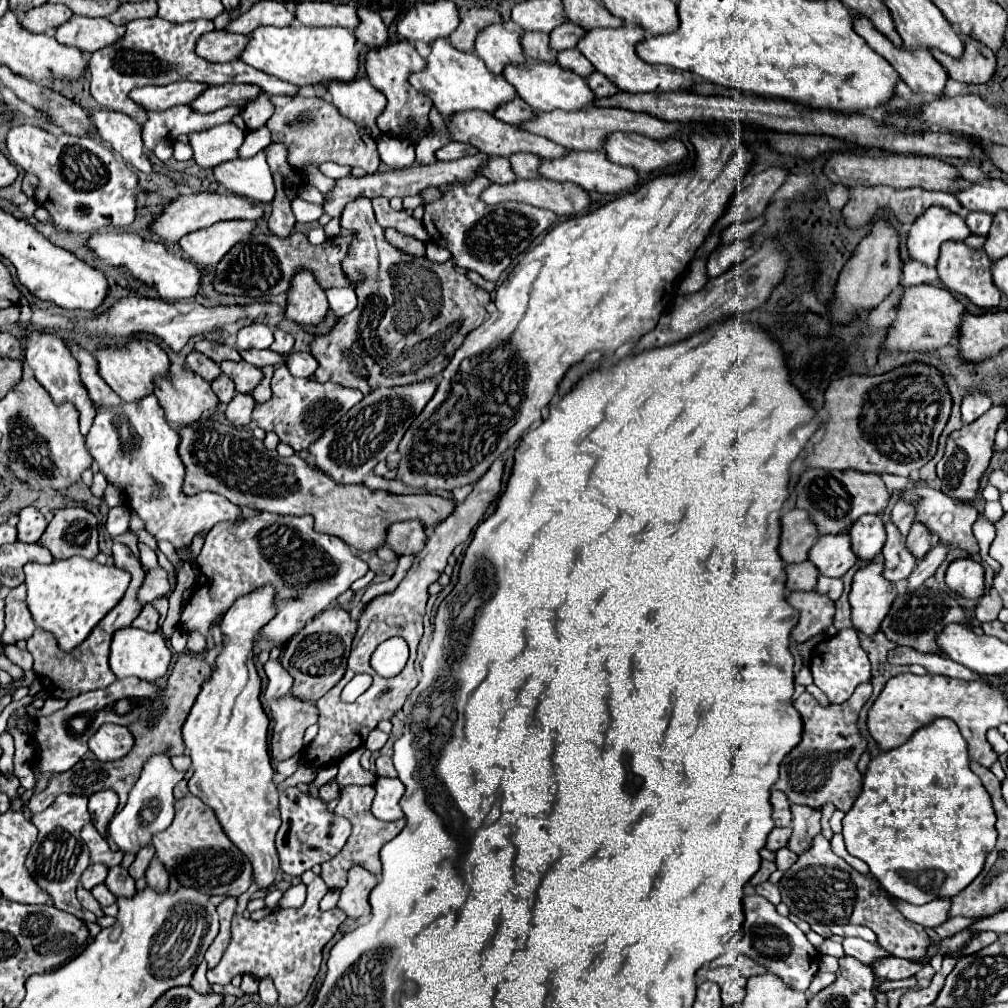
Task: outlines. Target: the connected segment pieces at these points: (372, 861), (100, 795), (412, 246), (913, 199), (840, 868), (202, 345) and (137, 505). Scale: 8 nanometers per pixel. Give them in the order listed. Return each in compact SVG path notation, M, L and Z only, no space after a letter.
M350 785L350 787L342 787L340 789L340 799L338 799L338 805L336 805L334 811L338 815L346 817L352 823L352 835L348 837L344 849L334 859L322 863L322 879L326 881L328 889L342 889L346 885L346 873L348 873L348 869L354 867L354 865L362 865L370 873L380 875L380 871L382 871L382 865L380 865L380 849L390 839L394 839L402 831L402 827L404 827L404 819L392 821L392 823L386 823L386 821L376 819L372 815L372 811L370 811L372 799L374 799L374 787L372 785L368 785L368 787Z
M98 791L90 797L90 813L94 817L94 827L104 835L110 819L114 817L114 811L118 807L118 795L114 791Z
M392 227L386 229L386 239L388 239L394 247L398 247L400 251L404 251L404 253L412 253L412 255L416 255L416 257L422 257L422 255L426 253L422 241L418 241L418 239L414 239L414 237L408 237L408 235L402 235L400 231L396 231L396 229L392 229Z
M852 187L852 197L844 207L844 221L848 227L862 227L866 225L880 209L888 209L892 213L896 213L898 221L904 225L914 223L928 207L932 205L940 205L950 209L952 213L960 213L962 205L958 203L958 199L952 193L942 193L942 191L928 191L928 189L920 189L920 187L912 187L912 189L890 189L890 187Z
M816 835L812 847L804 851L798 861L784 873L778 889L782 895L782 903L790 907L790 913L810 925L866 925L876 933L878 943L894 957L916 963L926 959L926 951L930 947L930 937L926 929L918 923L908 921L896 909L894 899L890 899L890 895L874 881L870 873L862 875L852 869L844 859L834 855L830 849L830 841L822 835Z
M201 339L196 342L194 349L203 353L213 361L216 361L216 363L220 363L220 361L224 361L224 359L234 359L234 361L240 361L240 359L242 359L236 349L230 349L230 347L226 347L226 345L220 345L215 341L207 339Z
M154 395L138 399L138 403L120 403L112 409L98 409L86 445L100 471L108 481L120 485L126 503L132 505L142 519L148 533L156 539L166 539L174 547L192 541L196 533L206 535L212 525L220 521L238 523L240 507L214 495L210 491L198 495L184 495L184 465L178 455L178 433L168 425L164 411Z

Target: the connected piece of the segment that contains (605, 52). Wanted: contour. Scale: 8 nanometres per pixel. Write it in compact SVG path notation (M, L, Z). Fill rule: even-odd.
M616 27L616 29L590 29L578 41L578 51L594 65L594 69L606 75L620 91L626 93L662 93L662 91L682 91L692 87L692 75L688 71L674 71L674 67L648 65L636 55L636 43L644 39L640 27Z

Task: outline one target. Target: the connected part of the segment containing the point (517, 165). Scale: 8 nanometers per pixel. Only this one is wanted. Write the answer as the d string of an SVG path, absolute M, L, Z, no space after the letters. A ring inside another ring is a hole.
M514 153L508 157L508 161L518 179L534 179L538 177L538 163L542 159L532 153Z

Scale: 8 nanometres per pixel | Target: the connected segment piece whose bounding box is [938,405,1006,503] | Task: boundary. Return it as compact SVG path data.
M994 405L990 411L986 411L982 417L978 417L974 423L964 425L962 429L954 431L948 437L946 443L946 453L942 461L938 463L938 477L942 481L942 491L950 495L950 499L964 499L970 503L978 495L978 485L980 477L986 473L990 459L992 459L992 447L994 447L994 435L998 425L1006 419L1006 407L1004 405Z

